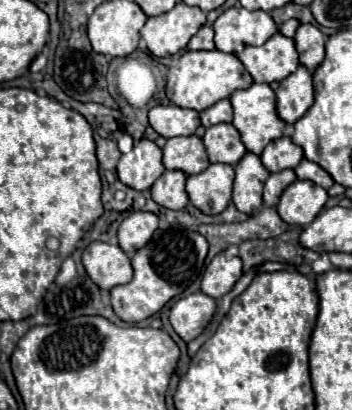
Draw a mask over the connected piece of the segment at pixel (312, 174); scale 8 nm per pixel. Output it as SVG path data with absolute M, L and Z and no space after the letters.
M302 159L300 165L294 169L298 179L308 179L308 181L314 181L316 185L324 187L324 189L330 189L334 185L334 179L316 163L308 161L308 159Z

